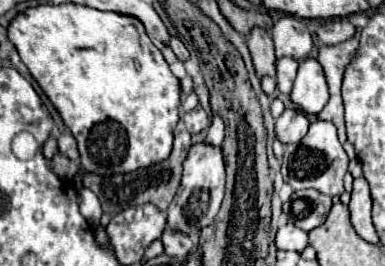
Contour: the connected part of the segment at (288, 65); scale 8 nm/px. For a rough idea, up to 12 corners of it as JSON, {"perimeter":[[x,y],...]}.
{"perimeter":[[294,57],[276,61],[278,89],[290,93],[298,69]]}

